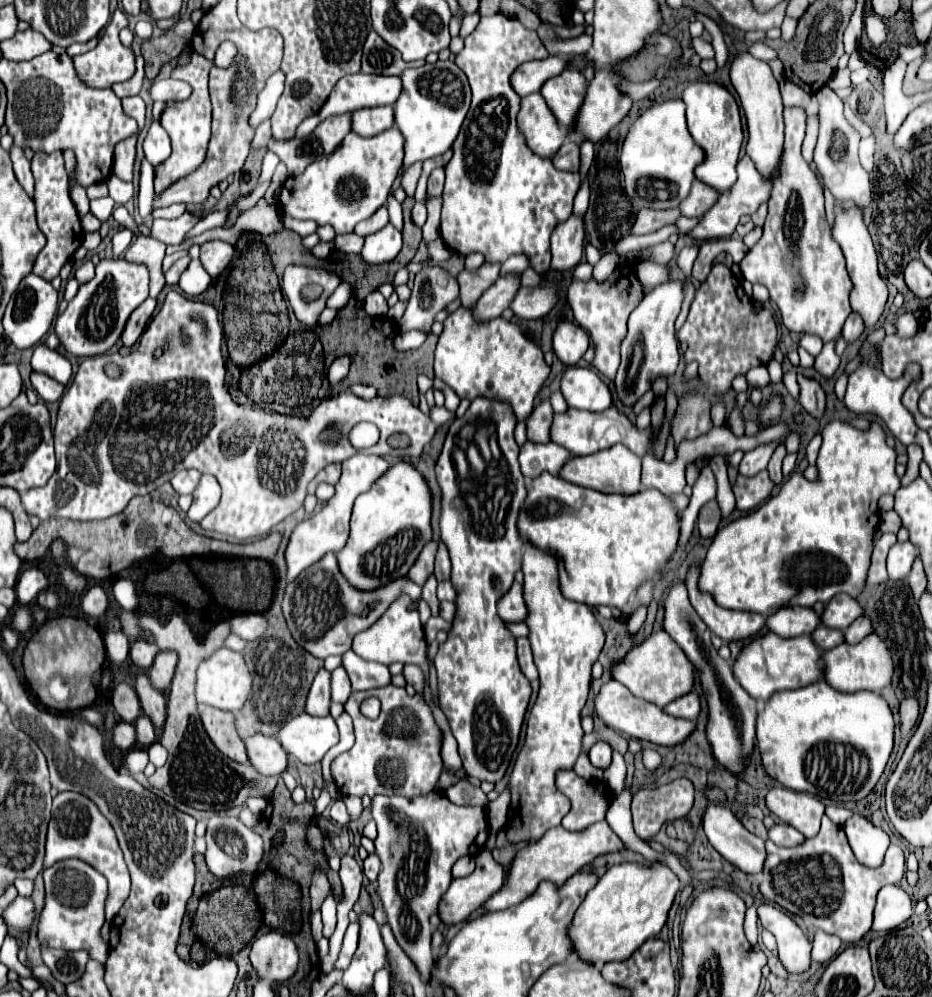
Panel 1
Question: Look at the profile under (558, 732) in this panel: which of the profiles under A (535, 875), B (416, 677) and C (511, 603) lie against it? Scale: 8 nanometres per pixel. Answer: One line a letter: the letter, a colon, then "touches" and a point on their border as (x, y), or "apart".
A: touches (541, 837)
B: apart
C: touches (524, 603)

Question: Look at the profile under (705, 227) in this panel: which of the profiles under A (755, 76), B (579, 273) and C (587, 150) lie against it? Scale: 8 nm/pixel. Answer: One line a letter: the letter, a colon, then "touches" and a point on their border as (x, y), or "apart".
A: touches (757, 167)
B: apart
C: apart

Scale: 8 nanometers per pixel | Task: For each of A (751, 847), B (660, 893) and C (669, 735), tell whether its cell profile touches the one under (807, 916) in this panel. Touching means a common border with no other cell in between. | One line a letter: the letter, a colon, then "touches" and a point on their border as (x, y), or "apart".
A: touches (764, 860)
B: apart
C: apart

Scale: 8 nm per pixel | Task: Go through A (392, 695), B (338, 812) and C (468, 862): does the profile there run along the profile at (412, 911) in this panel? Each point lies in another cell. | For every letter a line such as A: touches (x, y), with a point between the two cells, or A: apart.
A: touches (402, 795)
B: apart
C: touches (456, 860)

